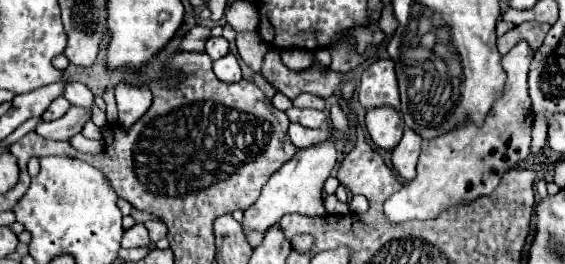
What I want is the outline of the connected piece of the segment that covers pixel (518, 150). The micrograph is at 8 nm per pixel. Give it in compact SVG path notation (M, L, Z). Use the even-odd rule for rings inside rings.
M528 40L518 44L504 56L504 70L508 74L506 90L500 100L492 106L482 126L464 124L448 136L422 144L422 154L416 168L416 178L402 184L402 190L394 192L384 202L384 216L392 224L406 220L428 220L436 218L440 210L454 204L464 204L476 196L490 194L502 174L520 164L530 154L530 130L532 110L528 100L528 66L532 62L532 48Z

